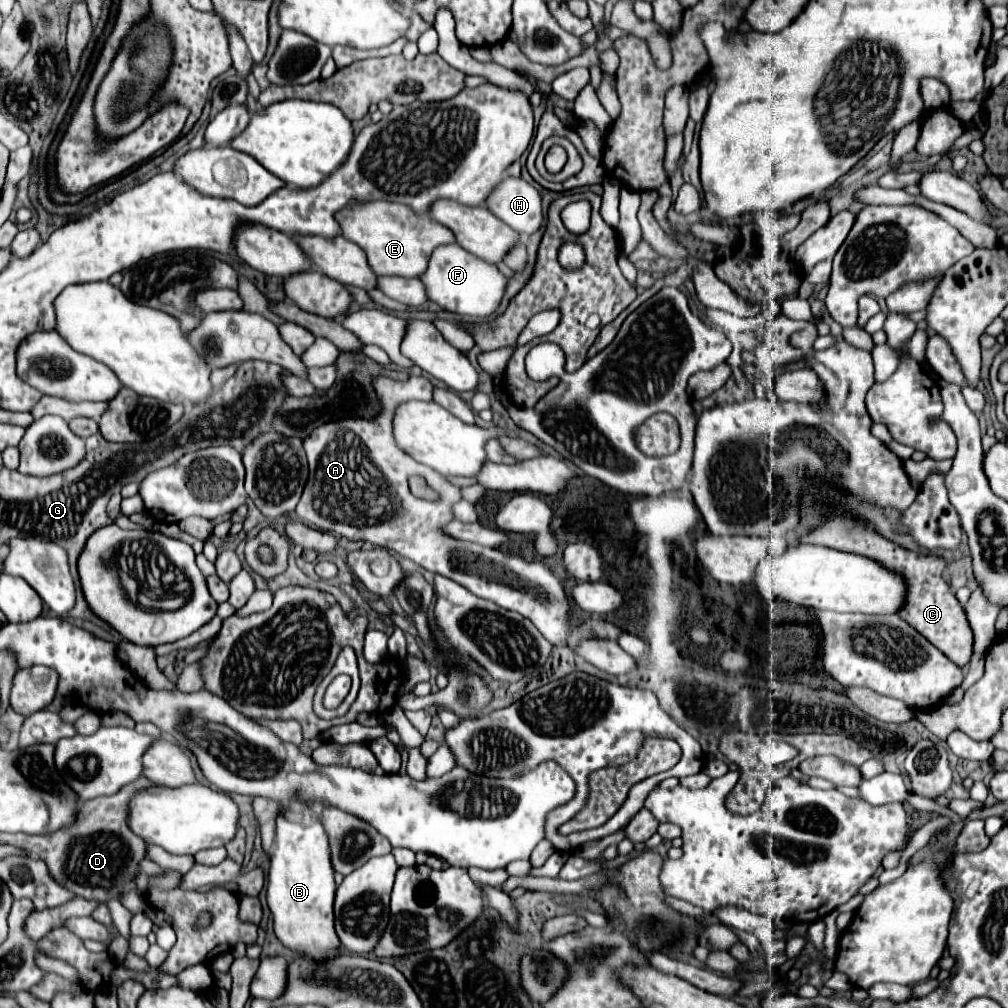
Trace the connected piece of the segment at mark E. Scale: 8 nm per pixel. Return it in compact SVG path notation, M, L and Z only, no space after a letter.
M371 201L367 205L351 203L347 209L337 213L341 235L357 243L369 257L369 265L377 275L397 277L421 277L427 269L429 257L435 247L455 243L453 233L431 217L415 217L405 205L389 201Z

